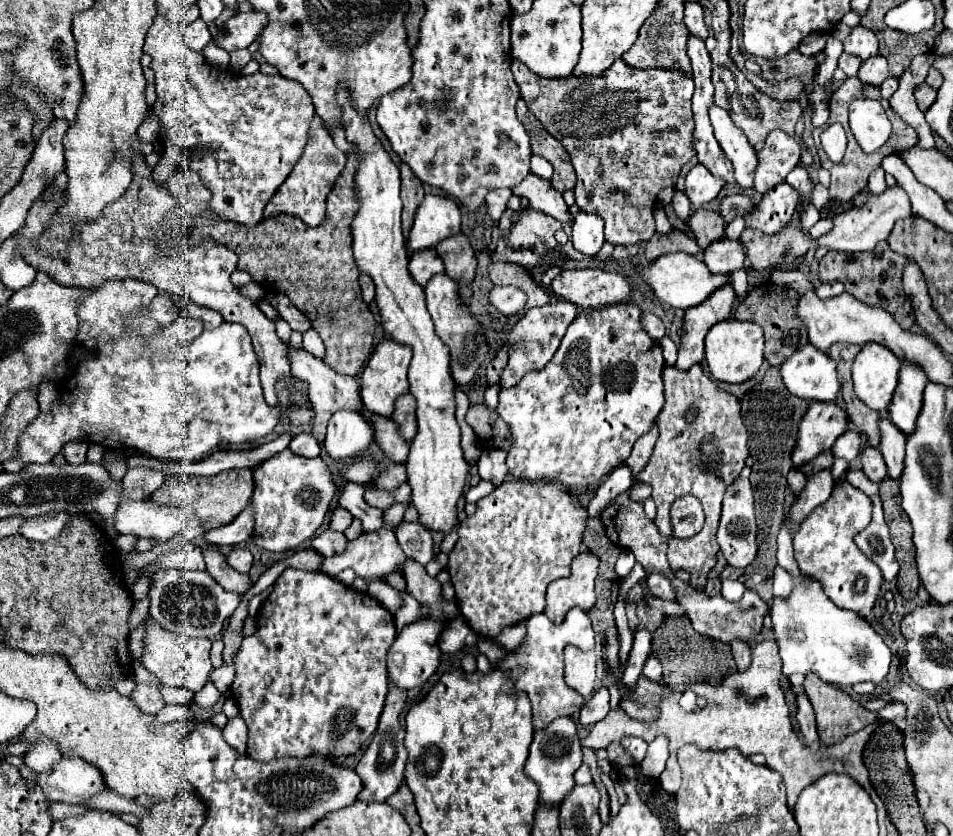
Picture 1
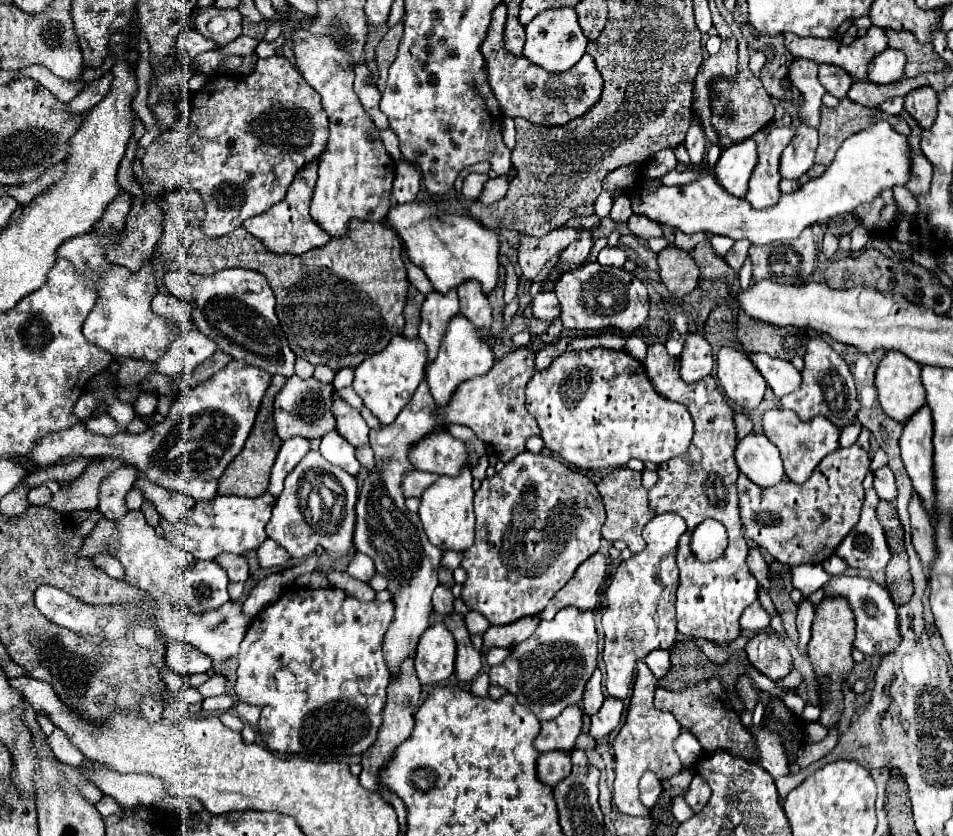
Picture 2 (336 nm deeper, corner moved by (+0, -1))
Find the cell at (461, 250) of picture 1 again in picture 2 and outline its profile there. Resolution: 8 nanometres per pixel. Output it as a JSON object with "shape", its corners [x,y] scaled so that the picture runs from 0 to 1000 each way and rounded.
{"shape":[[[497,335],[485,337],[481,342],[483,354],[483,373],[491,378],[491,383],[497,385],[502,392],[512,392],[516,388],[516,368],[512,361],[512,354],[506,352],[506,342]]]}

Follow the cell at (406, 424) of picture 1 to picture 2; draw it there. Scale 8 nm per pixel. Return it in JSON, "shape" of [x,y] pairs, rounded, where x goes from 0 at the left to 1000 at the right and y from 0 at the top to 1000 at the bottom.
{"shape":[[[544,416],[523,431],[508,450],[485,457],[468,486],[458,486],[455,500],[466,510],[485,507],[495,512],[508,531],[516,533],[523,550],[531,555],[550,541],[550,526],[554,522],[567,519],[562,502],[550,486],[550,464],[560,445],[560,421],[556,416]]]}

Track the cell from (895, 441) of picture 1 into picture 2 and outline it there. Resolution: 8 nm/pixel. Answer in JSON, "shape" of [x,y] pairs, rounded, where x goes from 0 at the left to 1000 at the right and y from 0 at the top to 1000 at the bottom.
{"shape":[[[957,593],[955,596],[955,641],[959,658],[963,660],[967,677],[976,679],[976,670],[980,670],[980,632],[978,632],[978,620],[972,612],[967,596]]]}

